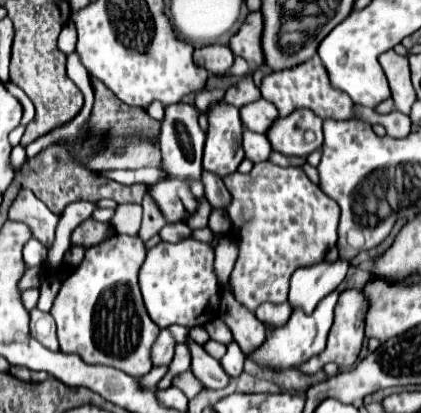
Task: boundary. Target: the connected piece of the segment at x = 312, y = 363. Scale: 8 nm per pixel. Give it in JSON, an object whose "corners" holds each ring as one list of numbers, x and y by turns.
{"corners":[[347,289,341,293,339,297,339,303,335,307,335,323,333,323,333,329,329,333,329,339,327,339,327,349,315,357,311,357,309,361,297,365,295,369,301,371,303,375,313,375,317,371,323,371,323,367,327,363,337,363,341,367,351,367,357,359,359,359,359,353,363,349,363,341,365,341,365,317,367,317,367,307,369,307,369,301,365,299,363,291,359,289]]}

